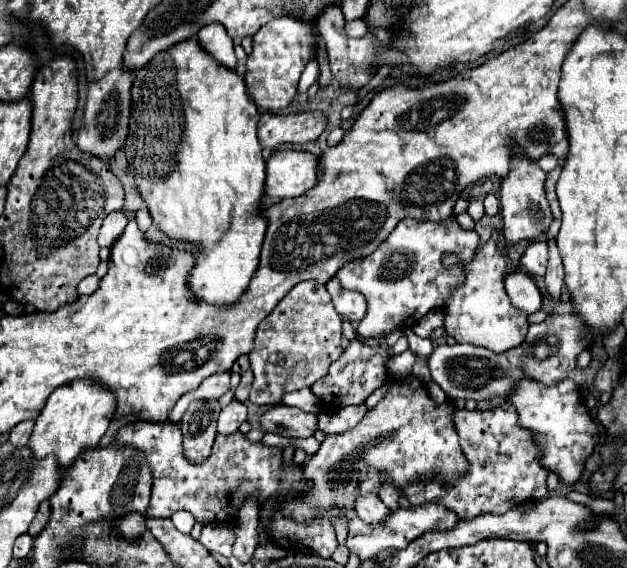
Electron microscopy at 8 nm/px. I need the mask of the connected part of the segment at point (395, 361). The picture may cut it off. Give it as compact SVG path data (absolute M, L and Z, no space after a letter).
M405 351L401 355L391 355L387 361L387 371L391 377L409 377L413 375L413 365L419 357L413 351Z

